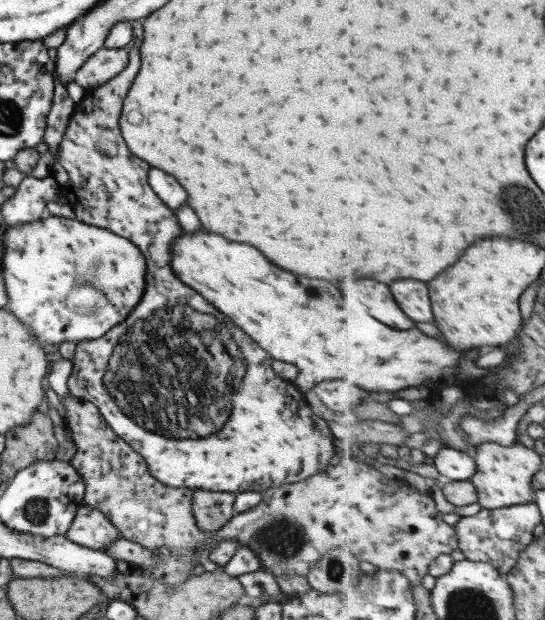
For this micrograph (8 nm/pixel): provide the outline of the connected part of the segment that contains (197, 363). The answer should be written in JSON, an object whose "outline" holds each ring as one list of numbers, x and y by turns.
{"outline":[[133,43,129,46,128,62,119,72,117,76,109,79,109,81,86,91,85,95,76,103,74,103,72,114,67,122,63,137,57,147,57,158,52,167,51,176,57,182,58,193,60,193,66,201,66,204,73,211,73,218,81,221,84,224,99,226,103,229,108,229,111,233,119,234,121,237,127,238,146,259,146,284,143,295,137,305,128,313,128,316,114,325,109,331,106,331,103,336,94,340,83,340,75,344,72,357,72,370,67,378,66,386,68,393,72,396,81,398,89,405,95,405,101,418,111,428,113,434,117,438,123,440,125,444,131,446,131,450,135,451,137,456,141,456,147,466,147,471,157,479,159,484,169,485,169,487,189,487,189,489,205,489,205,491,229,491,229,493,243,493,243,491,263,491,269,487,279,487,283,483,293,483,293,481,302,481,306,477,315,475,331,465,334,459,333,437,328,422,315,417,303,401,303,395,297,391,294,383,275,375,271,370,270,363,272,357,267,357,267,353,263,349,259,349,254,341,251,341,247,335,241,333,232,321,220,311,215,309,211,302,208,302,201,297,194,289,188,288,171,269,171,254,172,243,174,239,182,234,182,229,177,224,177,219,172,209,169,209,156,195,147,183,147,170,149,165,143,163,141,159,137,159,135,154,132,154,124,139,121,137,119,129,119,116,122,112,122,101,125,99,129,85,133,83,133,77,139,69,139,52,137,44]]}

